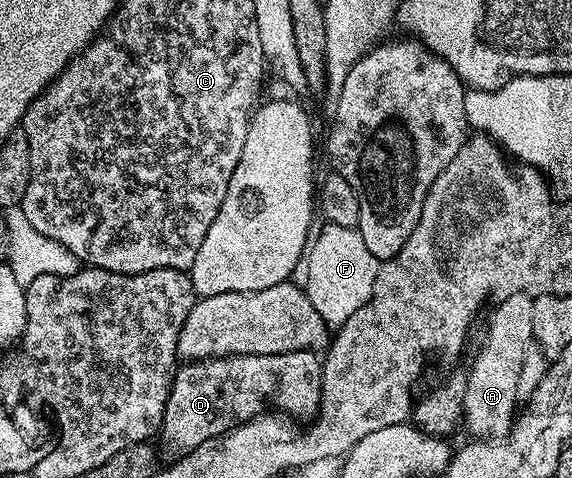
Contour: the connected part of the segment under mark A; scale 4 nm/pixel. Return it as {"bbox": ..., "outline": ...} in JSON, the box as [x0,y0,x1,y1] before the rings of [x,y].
{"bbox":[461,293,534,439],"outline":[[[515,293],[511,297],[500,300],[489,319],[489,328],[485,331],[485,340],[481,343],[481,352],[473,359],[469,367],[469,376],[463,379],[463,394],[461,397],[461,409],[463,412],[464,430],[470,431],[470,436],[479,439],[492,439],[505,437],[512,432],[513,420],[519,411],[519,373],[523,369],[523,353],[525,348],[533,343],[533,308],[534,296]]]}

